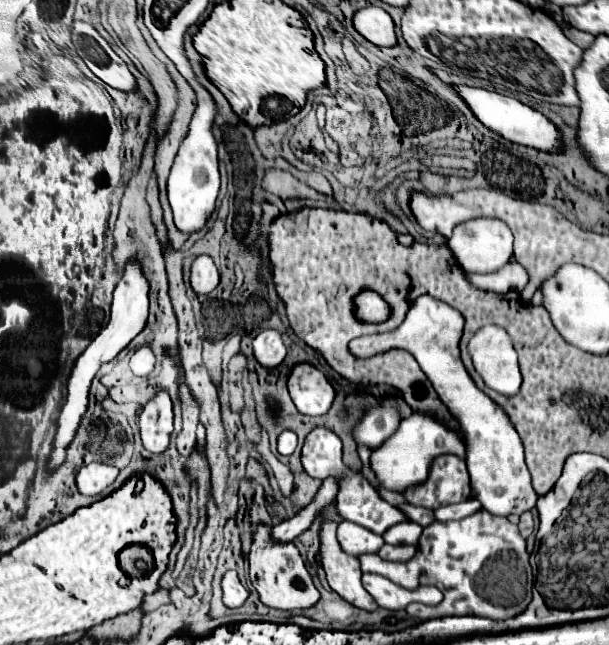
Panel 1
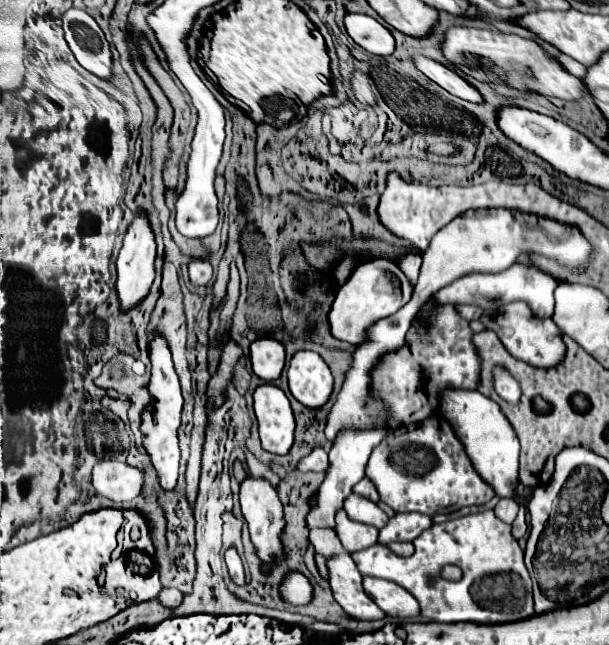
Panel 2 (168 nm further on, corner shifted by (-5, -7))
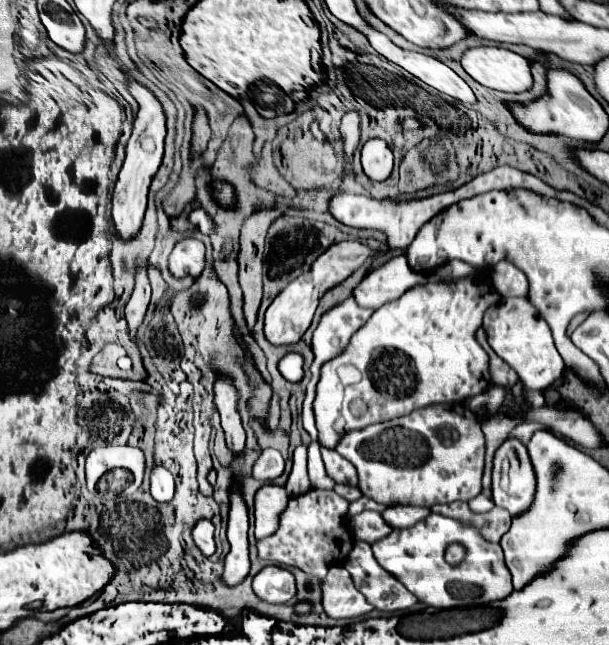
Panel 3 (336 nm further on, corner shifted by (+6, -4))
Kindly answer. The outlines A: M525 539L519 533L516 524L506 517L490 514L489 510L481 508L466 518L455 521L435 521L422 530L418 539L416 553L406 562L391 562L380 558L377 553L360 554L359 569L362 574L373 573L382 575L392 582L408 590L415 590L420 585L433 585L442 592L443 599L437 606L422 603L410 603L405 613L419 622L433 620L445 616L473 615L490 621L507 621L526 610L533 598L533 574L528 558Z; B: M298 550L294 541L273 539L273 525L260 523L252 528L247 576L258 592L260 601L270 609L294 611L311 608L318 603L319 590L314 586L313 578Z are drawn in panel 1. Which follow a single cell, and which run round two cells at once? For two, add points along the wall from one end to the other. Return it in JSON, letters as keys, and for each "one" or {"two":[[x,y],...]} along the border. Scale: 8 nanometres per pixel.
{"A":"one","B":"one"}

